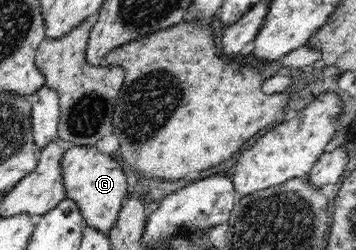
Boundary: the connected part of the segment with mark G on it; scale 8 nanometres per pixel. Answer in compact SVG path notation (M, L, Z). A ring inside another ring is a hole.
M76 144L63 154L61 167L68 191L67 198L77 202L87 225L105 233L109 231L118 222L123 200L129 196L129 184L123 166L115 157L106 154L96 145Z

